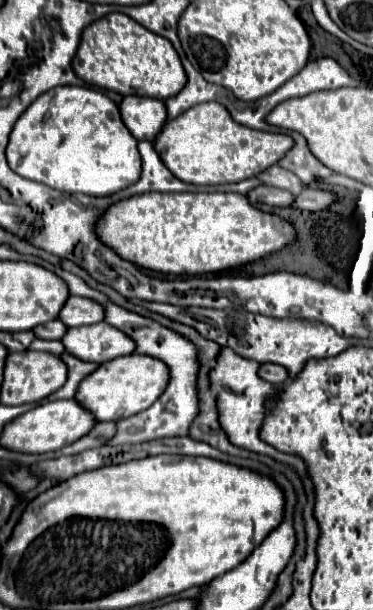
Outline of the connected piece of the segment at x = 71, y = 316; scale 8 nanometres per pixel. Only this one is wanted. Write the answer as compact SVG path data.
M70 296L58 318L70 328L84 326L84 324L96 324L104 320L104 306L96 304L96 300Z

